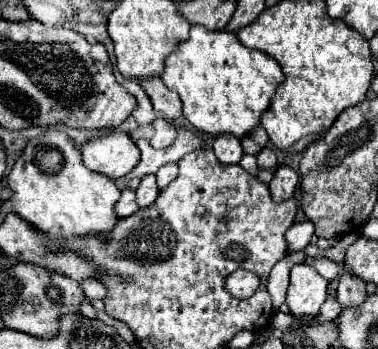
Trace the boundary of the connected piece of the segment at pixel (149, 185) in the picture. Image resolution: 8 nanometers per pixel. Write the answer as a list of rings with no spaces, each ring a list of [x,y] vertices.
[[[148,174],[148,176],[144,176],[142,178],[142,182],[140,182],[140,186],[138,186],[138,190],[136,190],[136,204],[140,206],[140,208],[144,208],[144,206],[150,206],[156,198],[158,198],[158,186],[156,186],[156,176],[154,174]]]

